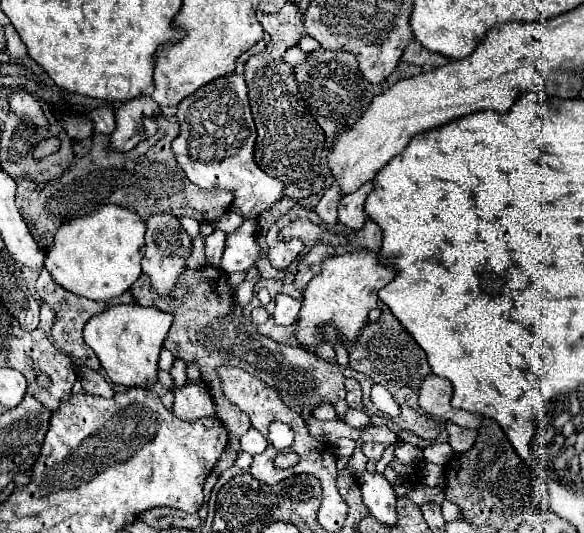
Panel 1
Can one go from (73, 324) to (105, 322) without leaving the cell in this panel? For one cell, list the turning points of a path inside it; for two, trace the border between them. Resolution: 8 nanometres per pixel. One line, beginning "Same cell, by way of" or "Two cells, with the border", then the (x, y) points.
Two cells, with the border (101, 368), (97, 355), (84, 341), (83, 332), (88, 321), (93, 316), (104, 312), (107, 305)

